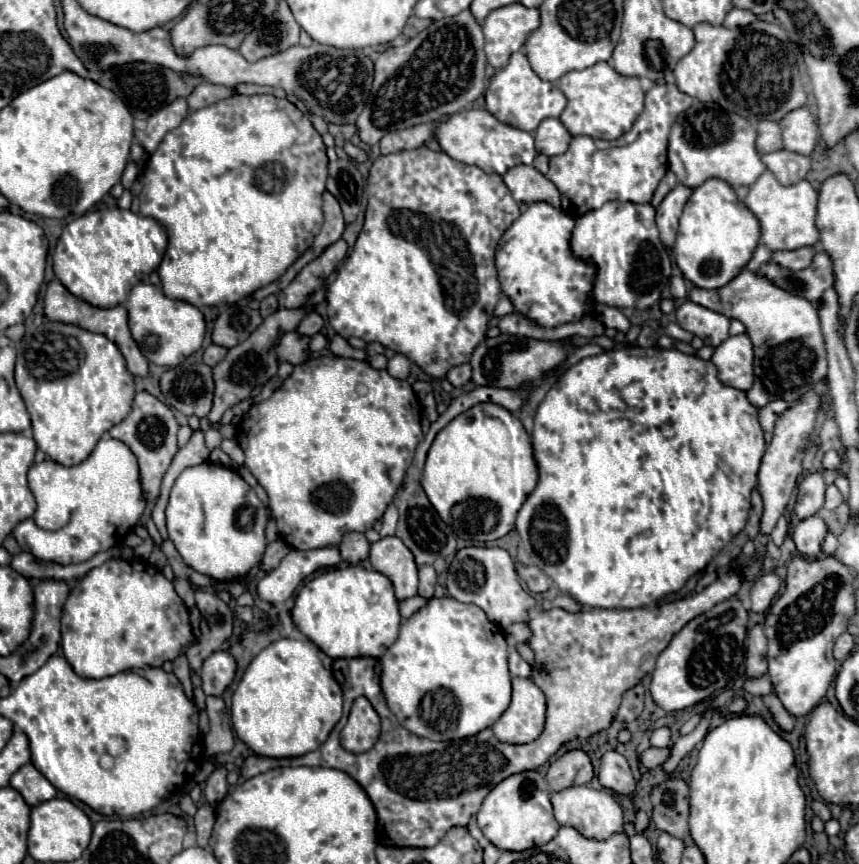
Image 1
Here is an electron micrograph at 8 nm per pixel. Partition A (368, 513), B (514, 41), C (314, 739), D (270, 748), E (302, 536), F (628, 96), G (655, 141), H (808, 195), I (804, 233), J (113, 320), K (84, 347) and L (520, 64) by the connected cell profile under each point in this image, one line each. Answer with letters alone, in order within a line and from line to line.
A E
B
C D
F
G
H I
J
K
L

